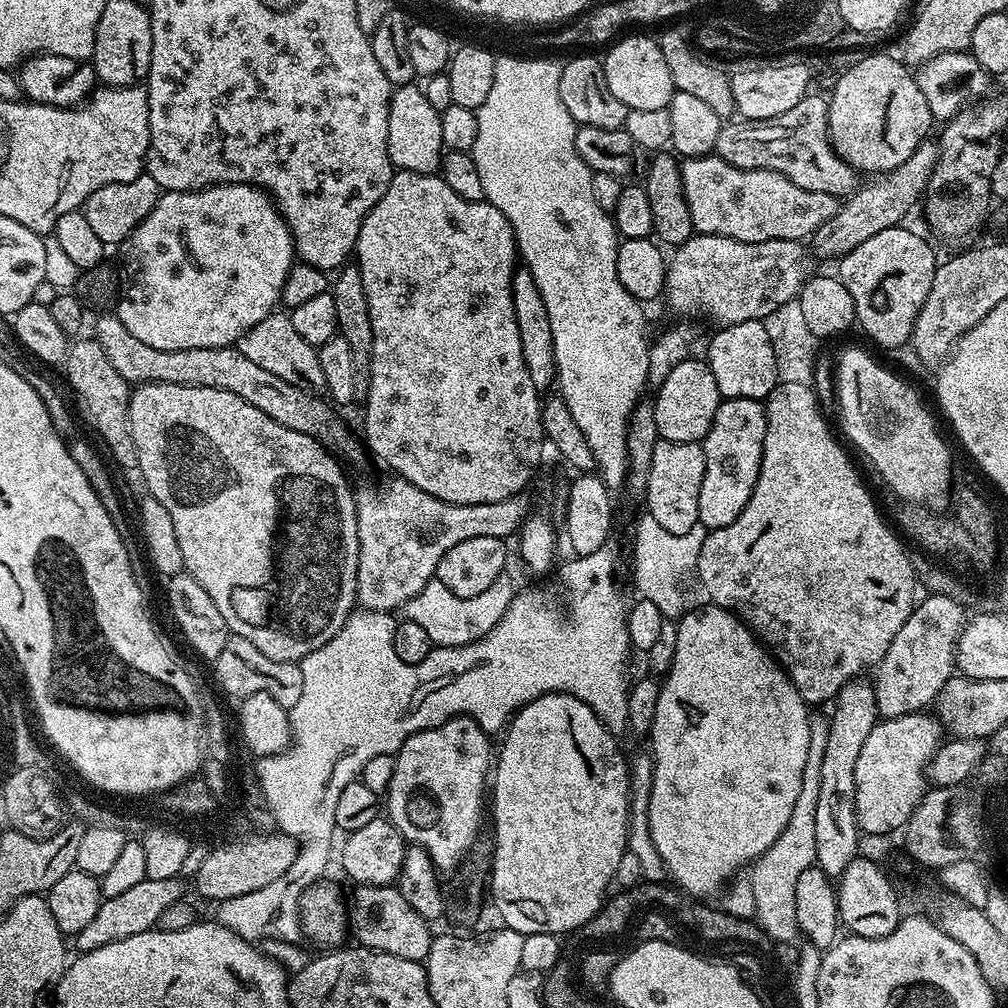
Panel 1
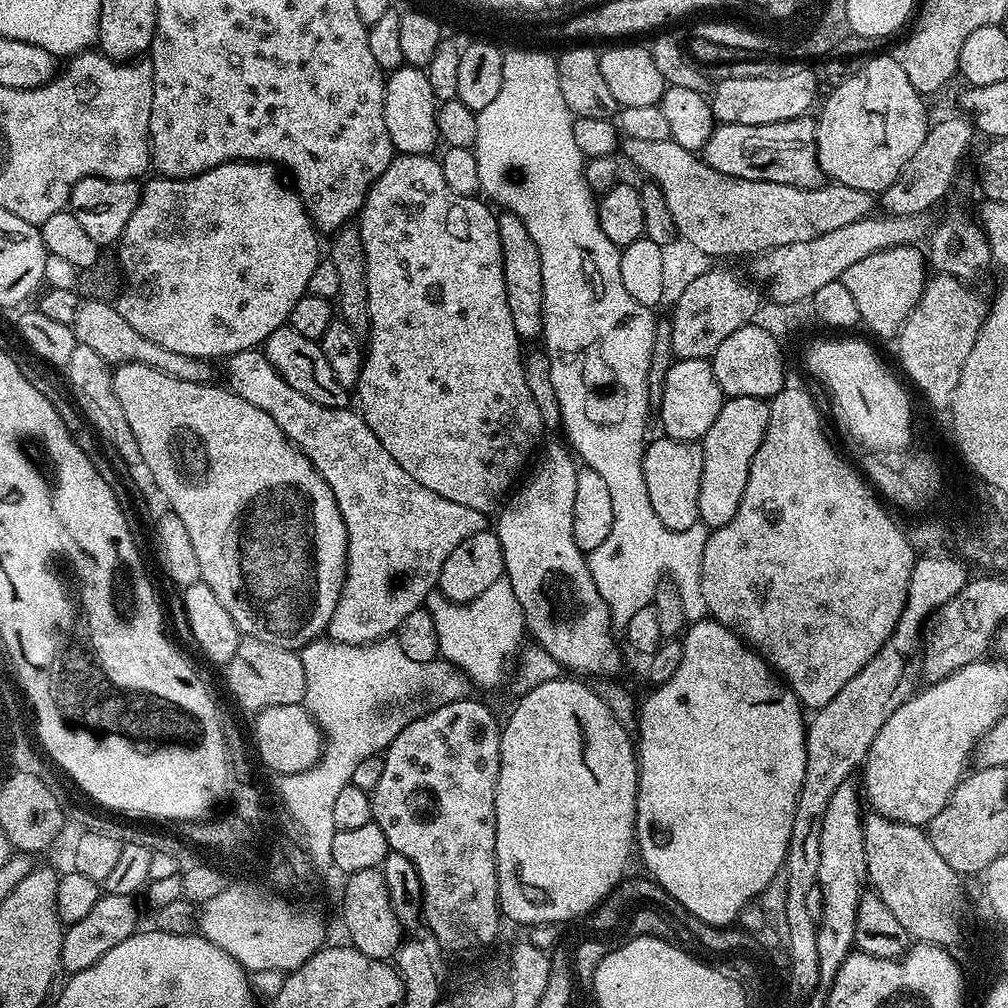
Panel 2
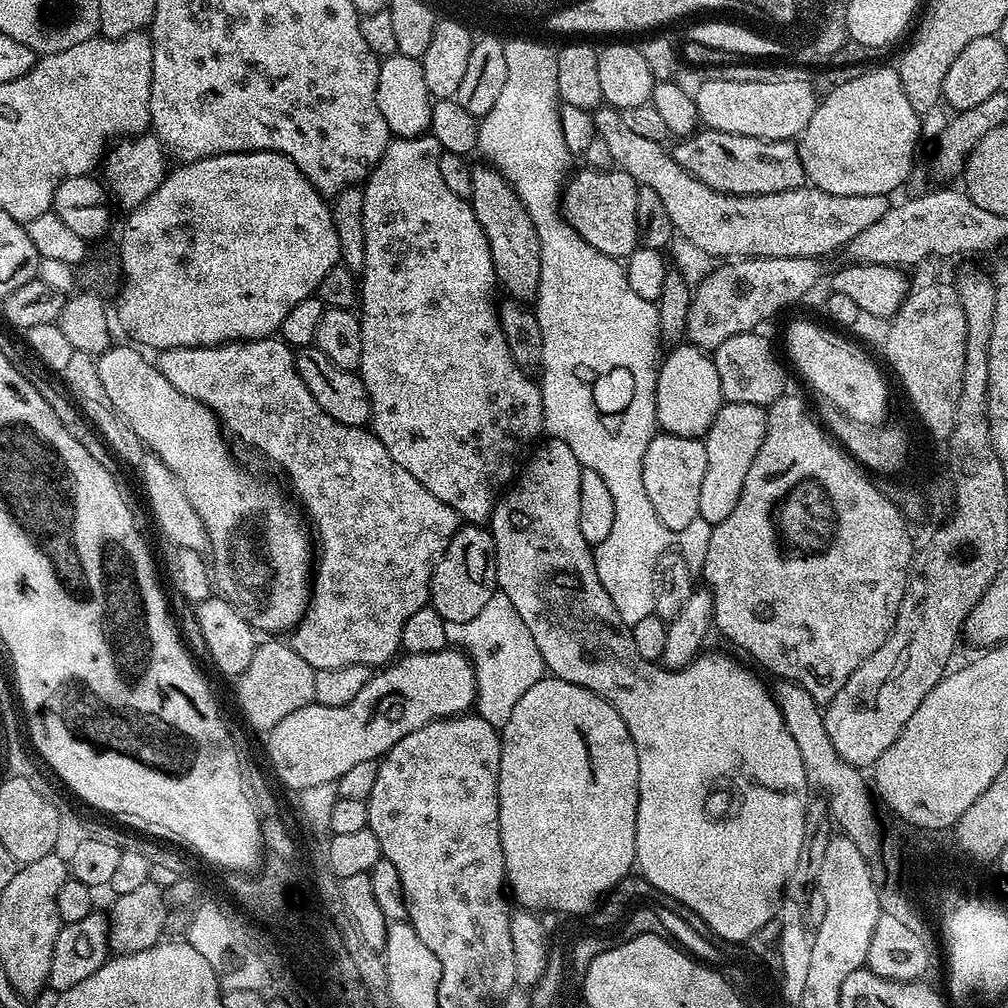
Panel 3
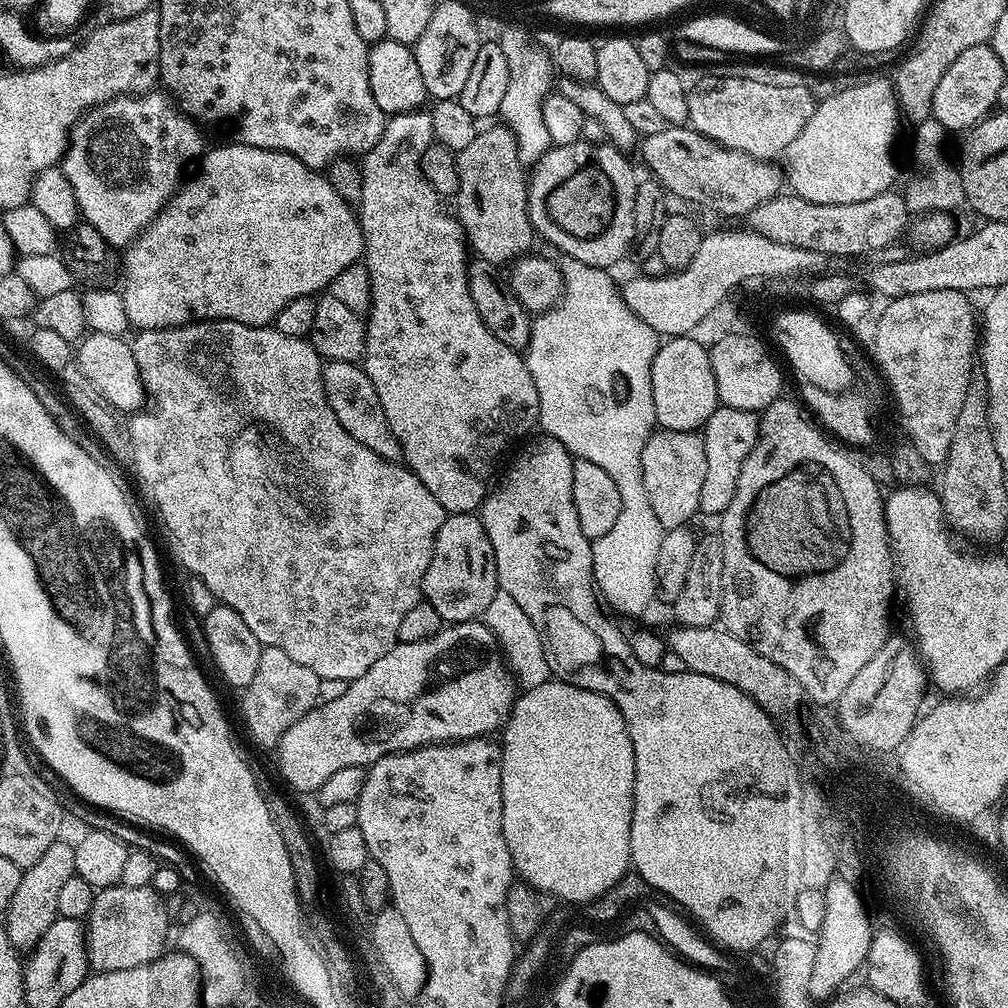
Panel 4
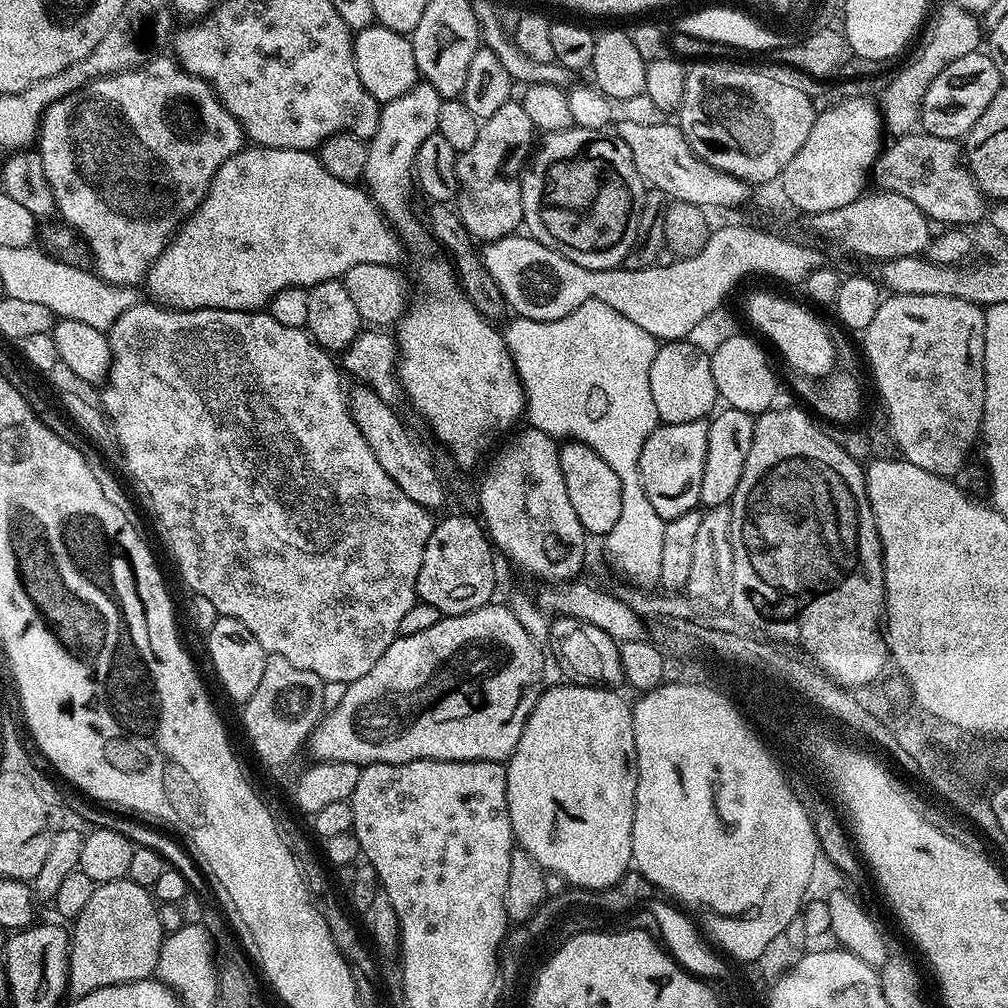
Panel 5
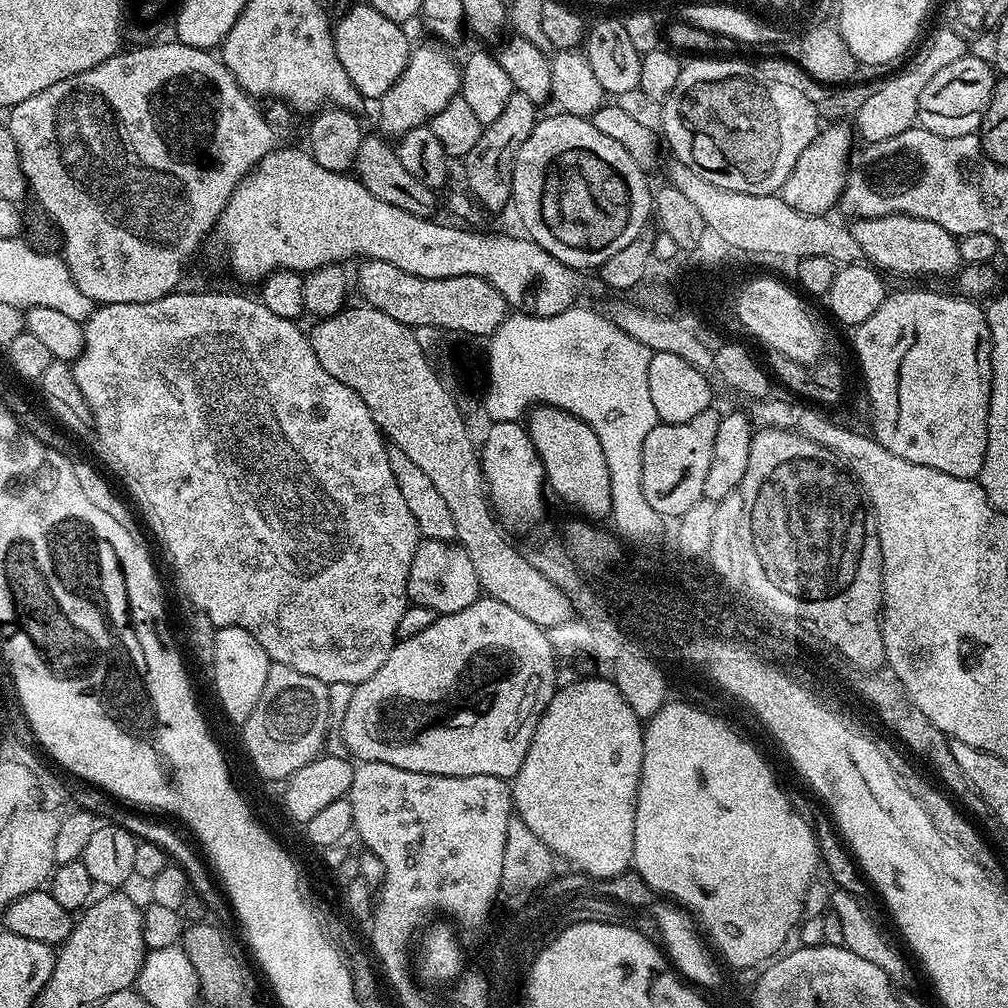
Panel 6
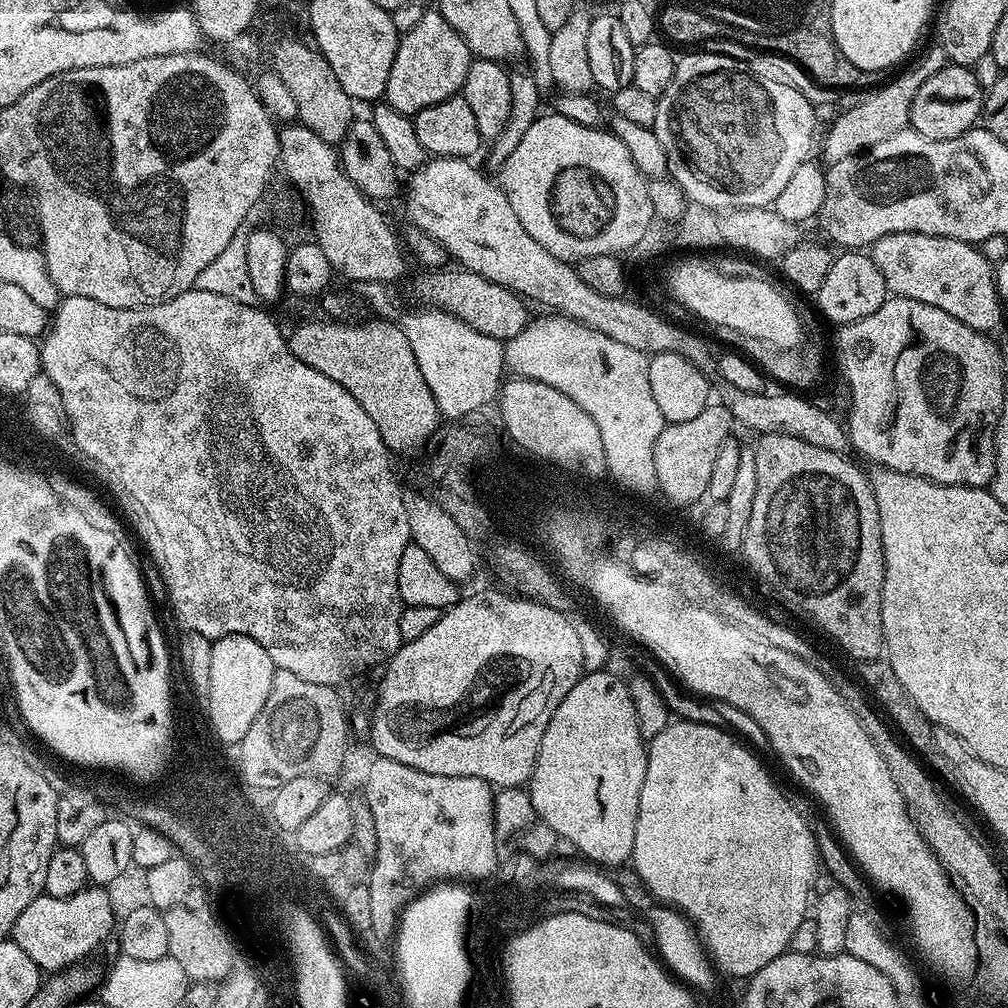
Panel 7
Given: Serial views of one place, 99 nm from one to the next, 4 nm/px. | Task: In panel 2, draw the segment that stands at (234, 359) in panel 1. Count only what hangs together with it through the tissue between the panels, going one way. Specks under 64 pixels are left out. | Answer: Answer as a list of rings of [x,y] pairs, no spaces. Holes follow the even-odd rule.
[[[84,300],[81,303],[76,321],[71,324],[76,331],[76,343],[90,346],[109,366],[118,364],[145,364],[154,370],[162,370],[170,378],[178,378],[182,382],[205,383],[212,372],[213,365],[206,360],[190,358],[186,354],[177,354],[175,350],[166,350],[166,346],[158,346],[158,342],[150,342],[150,338],[142,338],[115,306],[106,300]]]

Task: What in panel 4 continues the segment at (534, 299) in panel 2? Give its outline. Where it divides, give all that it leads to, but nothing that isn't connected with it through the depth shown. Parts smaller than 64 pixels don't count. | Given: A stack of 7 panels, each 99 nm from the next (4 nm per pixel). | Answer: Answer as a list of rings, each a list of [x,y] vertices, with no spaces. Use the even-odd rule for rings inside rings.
[[[496,122],[493,128],[481,127],[477,131],[474,142],[470,142],[466,150],[456,153],[456,165],[458,166],[458,190],[454,197],[454,203],[456,203],[454,215],[464,228],[471,251],[479,259],[497,266],[511,265],[521,256],[531,253],[534,229],[528,213],[529,177],[526,175],[526,165],[518,154],[518,142],[514,134],[500,122]]]

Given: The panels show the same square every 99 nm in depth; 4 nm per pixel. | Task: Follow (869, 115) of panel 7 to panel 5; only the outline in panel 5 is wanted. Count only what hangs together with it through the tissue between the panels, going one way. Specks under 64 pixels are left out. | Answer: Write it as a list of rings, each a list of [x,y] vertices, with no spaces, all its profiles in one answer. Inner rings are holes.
[[[955,2],[944,4],[923,25],[919,33],[920,45],[916,53],[909,58],[908,64],[900,68],[900,73],[889,79],[883,92],[878,96],[880,119],[885,133],[889,137],[899,138],[911,136],[920,128],[920,111],[922,98],[926,98],[926,90],[930,90],[930,82],[950,66],[950,62],[958,62],[958,58],[966,58],[966,54],[977,51],[982,44],[982,24],[973,13],[960,8]],[[933,15],[933,16],[932,16]],[[932,20],[932,21],[931,21]],[[981,32],[981,36],[980,36]]]

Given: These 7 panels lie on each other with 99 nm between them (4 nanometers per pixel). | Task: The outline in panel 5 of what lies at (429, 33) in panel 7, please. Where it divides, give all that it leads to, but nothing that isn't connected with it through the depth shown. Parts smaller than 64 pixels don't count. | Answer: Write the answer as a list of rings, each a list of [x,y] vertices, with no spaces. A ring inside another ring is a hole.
[[[418,82],[410,90],[406,90],[406,94],[402,94],[402,98],[394,98],[389,104],[383,105],[378,118],[378,130],[370,137],[368,144],[368,157],[366,158],[366,170],[363,179],[368,180],[366,183],[366,191],[372,200],[380,207],[380,211],[384,213],[388,223],[396,229],[397,233],[405,241],[412,240],[419,234],[420,228],[422,232],[422,224],[416,221],[416,216],[412,213],[412,192],[414,193],[414,158],[418,154],[418,146],[422,146],[422,142],[426,142],[426,138],[430,134],[437,132],[438,126],[438,110],[440,109],[440,94],[434,86],[425,82]]]

